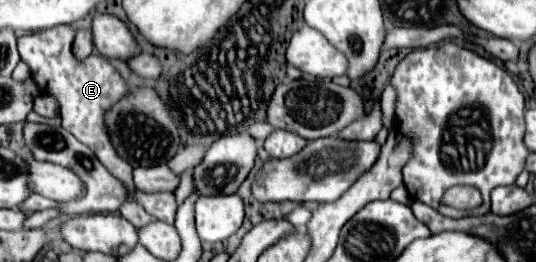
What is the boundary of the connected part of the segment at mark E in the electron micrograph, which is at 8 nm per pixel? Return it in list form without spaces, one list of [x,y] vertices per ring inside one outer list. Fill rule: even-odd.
[[[59,26],[43,32],[33,32],[25,34],[19,38],[19,54],[21,58],[29,64],[33,80],[39,84],[43,94],[51,94],[59,100],[59,116],[63,120],[63,128],[69,130],[79,142],[87,144],[99,162],[113,174],[117,176],[129,190],[133,190],[133,180],[131,180],[131,166],[117,156],[117,152],[111,148],[109,136],[103,126],[103,112],[113,106],[117,100],[121,100],[129,86],[125,80],[117,74],[117,70],[103,60],[101,56],[89,56],[83,62],[79,62],[73,56],[71,44],[73,44],[75,32],[69,26]]]

